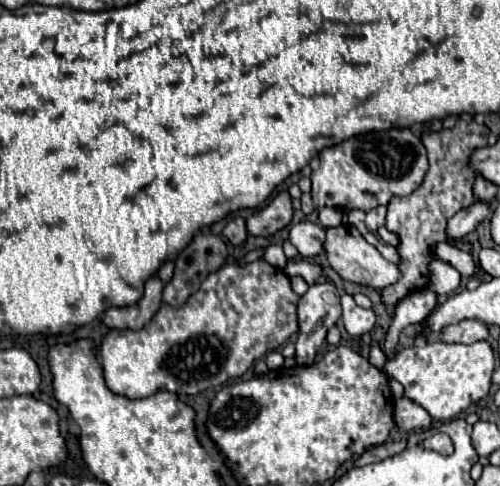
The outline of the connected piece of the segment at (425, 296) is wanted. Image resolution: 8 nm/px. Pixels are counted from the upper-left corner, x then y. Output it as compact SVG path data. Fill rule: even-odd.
M431 289L411 293L397 303L395 317L387 329L387 337L385 337L385 345L383 345L383 351L387 357L395 355L397 339L399 339L399 333L405 329L405 325L423 321L433 311L435 303L437 303L437 293Z

